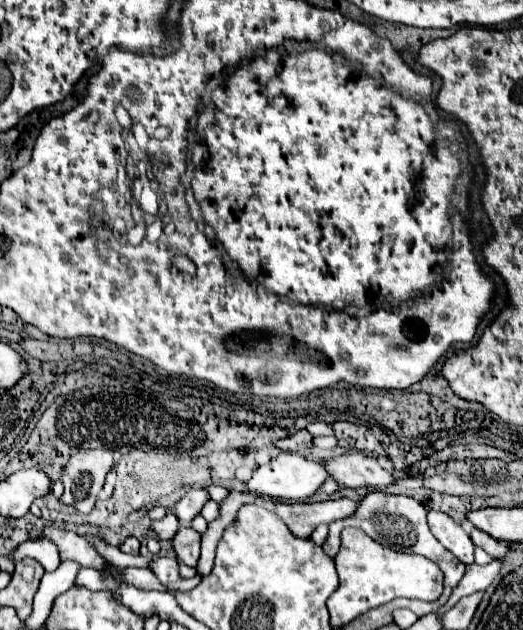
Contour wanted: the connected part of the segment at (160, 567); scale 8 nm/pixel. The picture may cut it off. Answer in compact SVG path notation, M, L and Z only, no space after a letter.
M157 558L153 562L149 562L147 566L155 576L157 580L169 590L169 592L181 592L187 586L187 580L183 580L179 576L179 566L177 566L177 560L175 558Z

